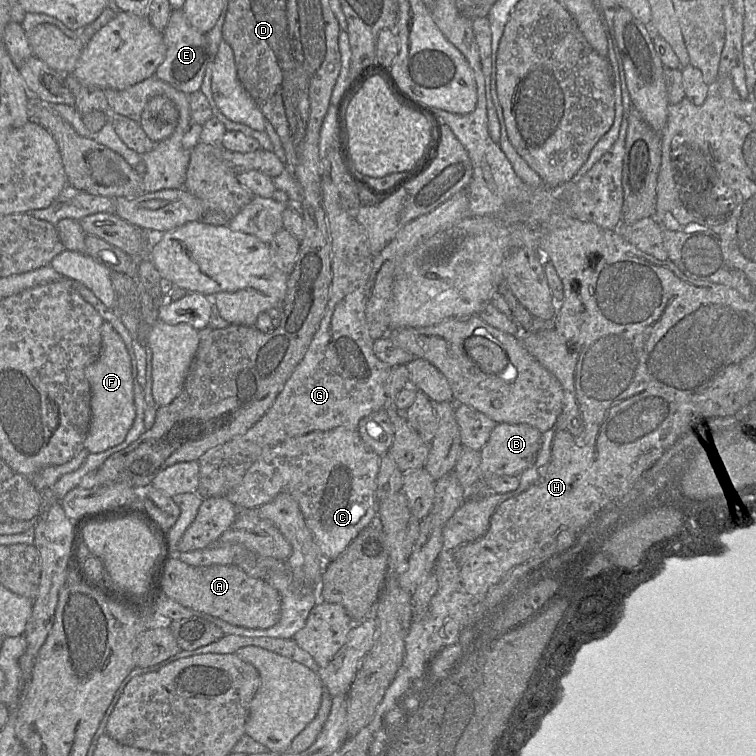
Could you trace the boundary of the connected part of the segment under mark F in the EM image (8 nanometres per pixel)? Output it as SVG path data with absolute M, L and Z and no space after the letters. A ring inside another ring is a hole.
M104 321L101 326L102 348L99 358L85 370L91 387L91 421L84 448L90 453L100 453L121 444L136 416L134 403L132 363L121 336Z

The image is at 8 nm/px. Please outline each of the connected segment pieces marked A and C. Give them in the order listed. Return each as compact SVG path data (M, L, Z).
M173 557L166 566L161 586L164 594L179 604L235 626L267 629L280 619L281 600L277 590L235 565L191 566Z
M345 426L336 427L327 431L313 431L300 436L292 437L284 442L281 442L267 451L265 451L247 470L243 476L242 481L229 490L225 498L228 499L232 504L234 504L238 509L248 509L256 508L260 505L266 504L272 501L280 493L288 493L294 500L298 503L300 511L303 515L304 521L311 531L316 544L318 545L321 555L325 562L333 560L336 558L348 545L349 543L358 535L358 533L370 525L373 519L378 516L378 502L375 496L376 492L376 479L380 466L380 456L368 448L361 437L359 436L357 429L348 428Z

